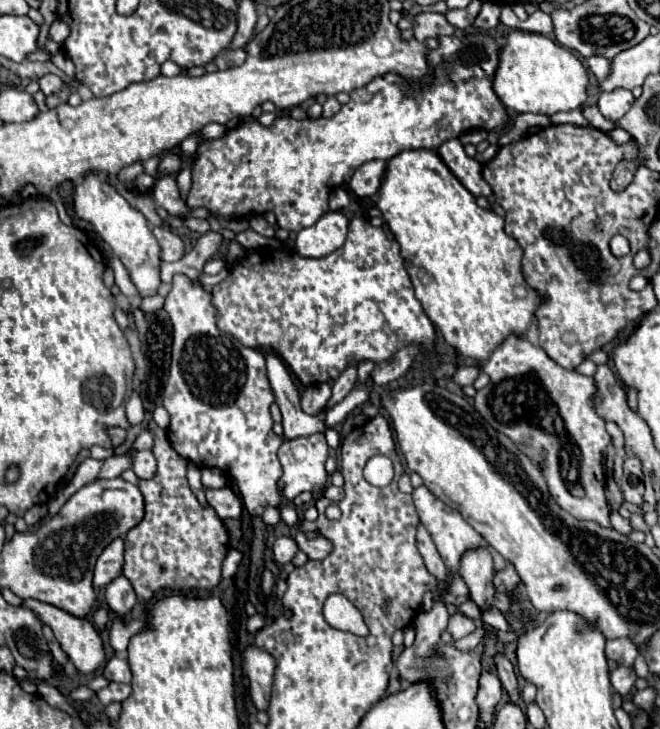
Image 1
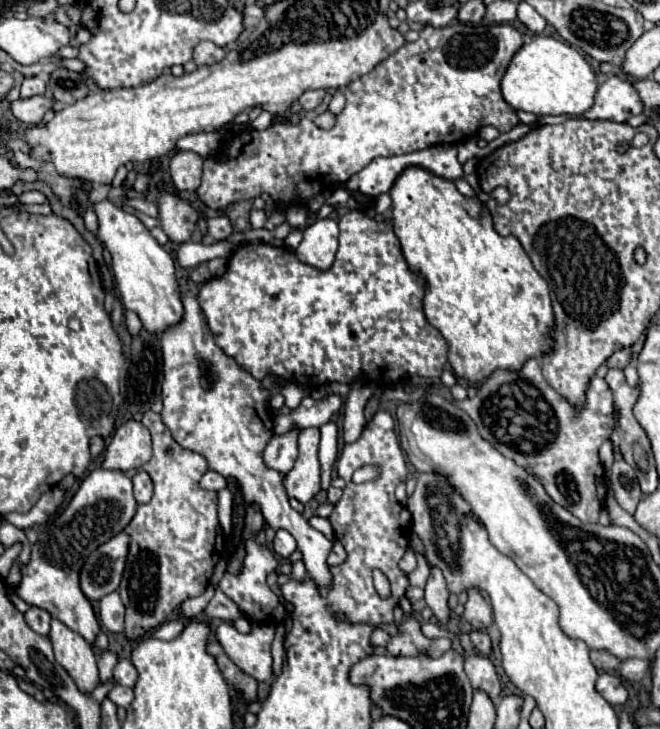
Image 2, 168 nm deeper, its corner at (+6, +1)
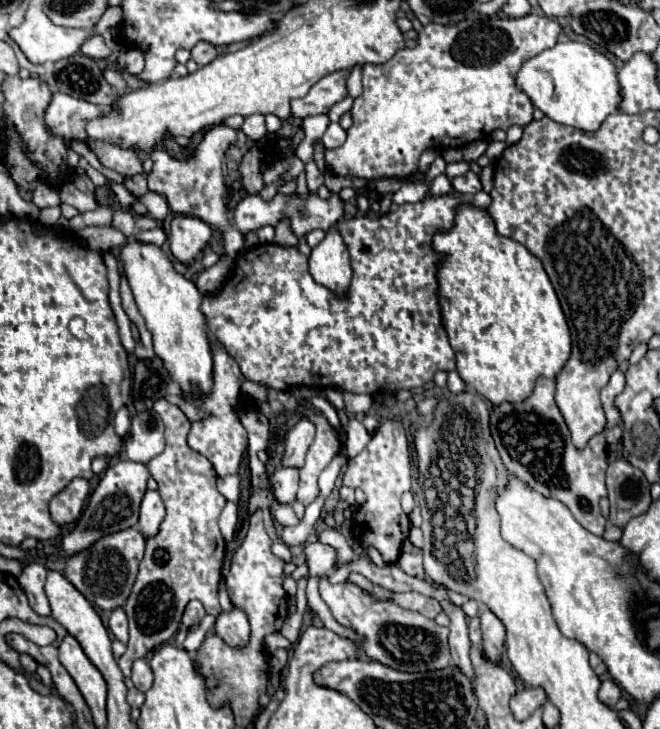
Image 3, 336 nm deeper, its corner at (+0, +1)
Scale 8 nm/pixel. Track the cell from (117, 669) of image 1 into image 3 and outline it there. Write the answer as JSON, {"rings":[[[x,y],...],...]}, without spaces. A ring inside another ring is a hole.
{"rings":[[[136,660],[134,664],[132,664],[132,682],[134,682],[134,686],[138,688],[138,690],[142,690],[142,692],[146,692],[150,686],[152,686],[152,670],[150,670],[150,666],[148,666],[148,662],[146,660]]]}

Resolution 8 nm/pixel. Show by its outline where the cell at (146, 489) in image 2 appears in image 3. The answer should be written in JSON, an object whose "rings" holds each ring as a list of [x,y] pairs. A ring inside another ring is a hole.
{"rings":[[[146,490],[140,506],[140,526],[144,536],[154,536],[164,518],[164,504],[156,490]]]}

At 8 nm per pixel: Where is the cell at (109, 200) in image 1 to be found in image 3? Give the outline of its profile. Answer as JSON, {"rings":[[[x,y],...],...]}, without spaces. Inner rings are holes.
{"rings":[[[134,238],[120,248],[120,262],[132,288],[138,312],[146,320],[146,326],[152,334],[154,352],[164,360],[172,380],[176,380],[184,392],[210,392],[212,354],[204,314],[200,312],[202,296],[194,282],[188,282],[180,272],[176,272],[162,248]]]}

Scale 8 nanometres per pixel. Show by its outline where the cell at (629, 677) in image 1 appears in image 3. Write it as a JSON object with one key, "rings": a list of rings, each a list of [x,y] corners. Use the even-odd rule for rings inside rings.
{"rings":[[[608,678],[608,680],[602,682],[600,692],[598,692],[598,698],[600,698],[604,704],[608,704],[610,708],[614,708],[616,702],[620,700],[620,696],[622,696],[622,690],[620,690],[620,686],[618,686],[614,680]]]}

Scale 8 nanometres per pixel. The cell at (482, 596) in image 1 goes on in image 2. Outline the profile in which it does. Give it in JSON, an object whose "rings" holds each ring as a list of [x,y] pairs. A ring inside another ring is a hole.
{"rings":[[[470,588],[468,590],[468,602],[466,602],[466,610],[464,610],[464,618],[470,622],[472,628],[476,630],[486,630],[492,626],[492,606],[480,596],[478,590]]]}

